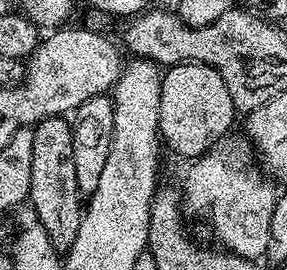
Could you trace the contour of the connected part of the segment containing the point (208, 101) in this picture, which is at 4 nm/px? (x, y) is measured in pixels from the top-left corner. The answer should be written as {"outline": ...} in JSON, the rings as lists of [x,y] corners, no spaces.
{"outline":[[[173,64],[162,73],[161,86],[161,114],[159,115],[159,135],[162,143],[167,144],[179,156],[198,158],[211,151],[228,135],[231,123],[237,117],[237,110],[233,106],[233,98],[229,98],[229,90],[225,81],[217,70],[204,64]]]}

